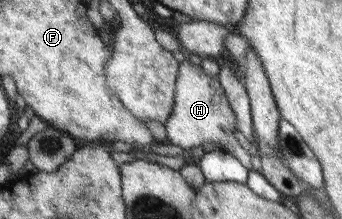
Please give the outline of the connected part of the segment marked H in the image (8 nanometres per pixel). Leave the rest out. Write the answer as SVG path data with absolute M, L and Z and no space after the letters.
M185 60L178 72L176 87L173 114L164 124L167 143L190 150L205 142L219 142L227 153L238 157L247 169L251 169L251 155L241 147L235 137L235 130L238 129L238 117L230 106L229 97L226 95L220 80L208 76L200 65Z

